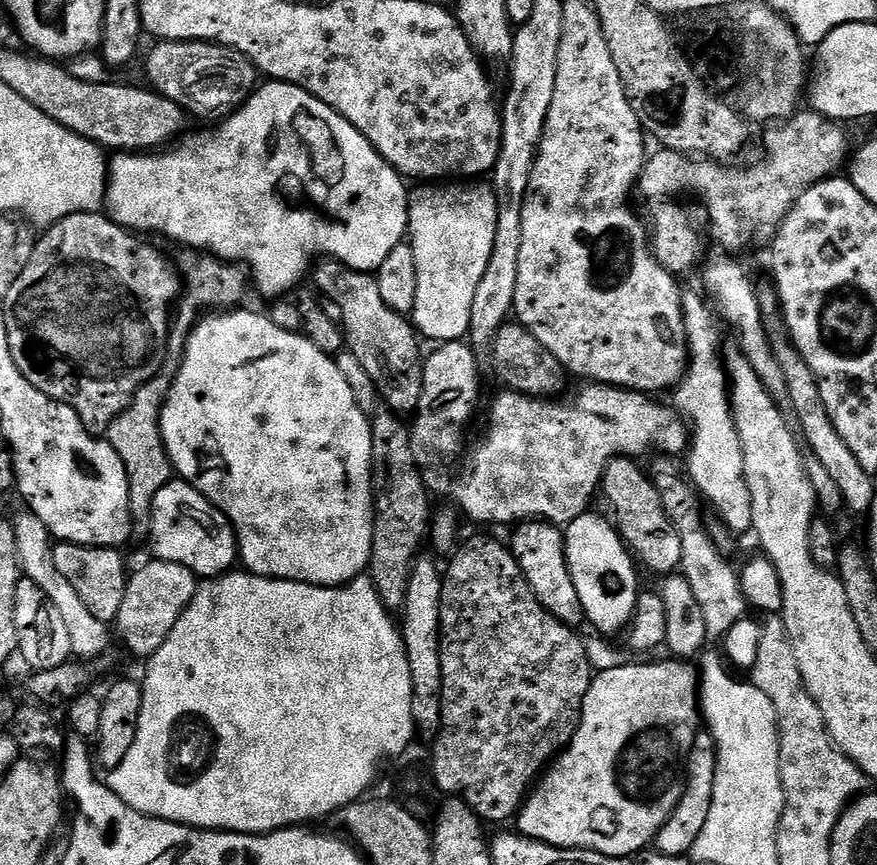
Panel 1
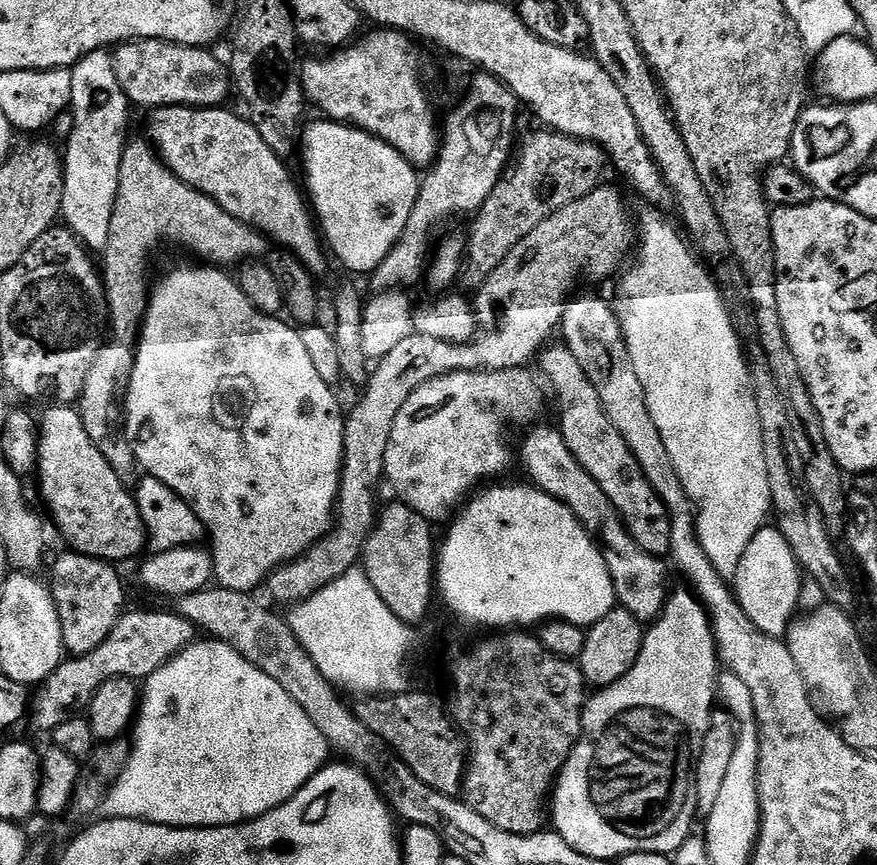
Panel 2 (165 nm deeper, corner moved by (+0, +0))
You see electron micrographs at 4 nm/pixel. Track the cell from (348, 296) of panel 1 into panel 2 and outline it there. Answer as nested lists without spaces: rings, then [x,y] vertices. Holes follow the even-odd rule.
[[[181,104],[151,109],[147,139],[164,165],[183,184],[218,202],[226,214],[261,232],[273,245],[293,252],[313,276],[323,277],[329,253],[301,187],[299,190],[284,169],[285,161],[266,146],[262,134],[254,130],[250,121],[241,113],[239,116],[226,109],[224,106],[187,108]]]

